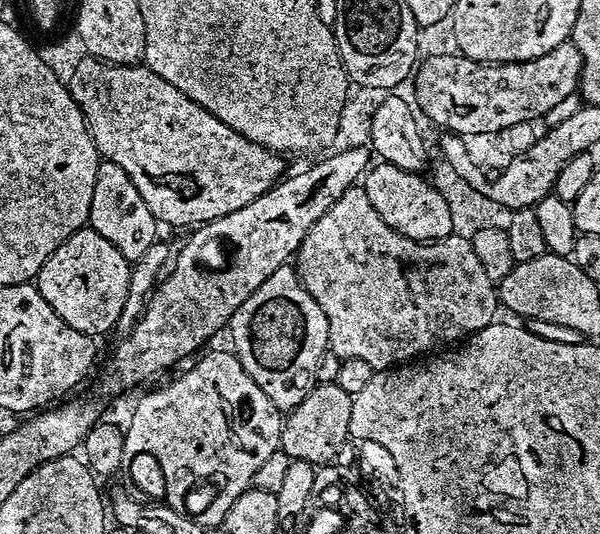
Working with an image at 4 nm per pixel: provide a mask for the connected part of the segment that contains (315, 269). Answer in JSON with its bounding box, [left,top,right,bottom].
[295,186,499,370]

